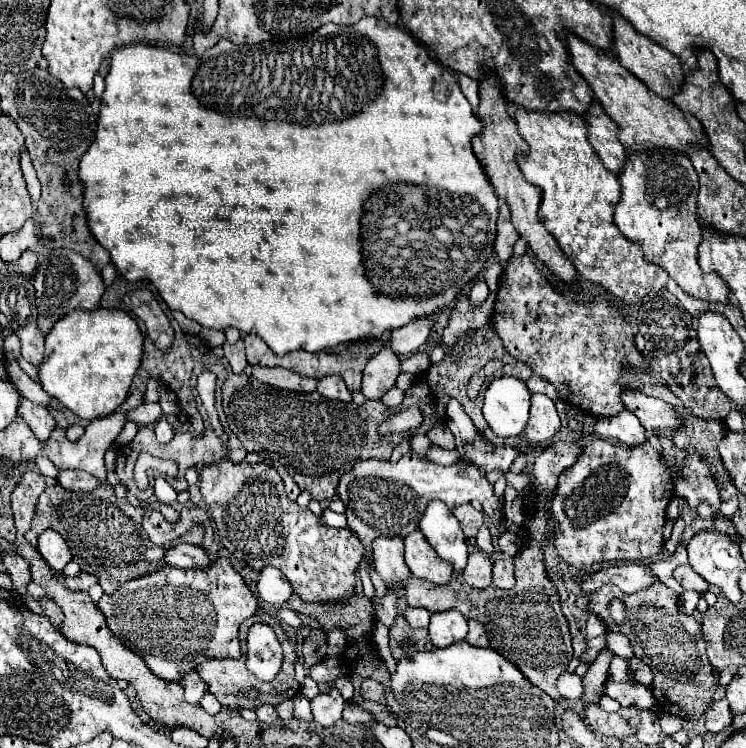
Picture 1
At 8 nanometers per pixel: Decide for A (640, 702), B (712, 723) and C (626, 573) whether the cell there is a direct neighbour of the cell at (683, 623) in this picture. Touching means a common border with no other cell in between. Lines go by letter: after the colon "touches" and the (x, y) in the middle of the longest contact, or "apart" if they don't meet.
A: touches (654, 696)
B: touches (708, 708)
C: touches (621, 589)

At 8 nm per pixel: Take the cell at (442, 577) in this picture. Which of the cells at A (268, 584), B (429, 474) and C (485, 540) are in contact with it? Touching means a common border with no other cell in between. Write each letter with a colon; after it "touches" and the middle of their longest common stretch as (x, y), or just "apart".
A: apart
B: touches (411, 532)
C: apart

